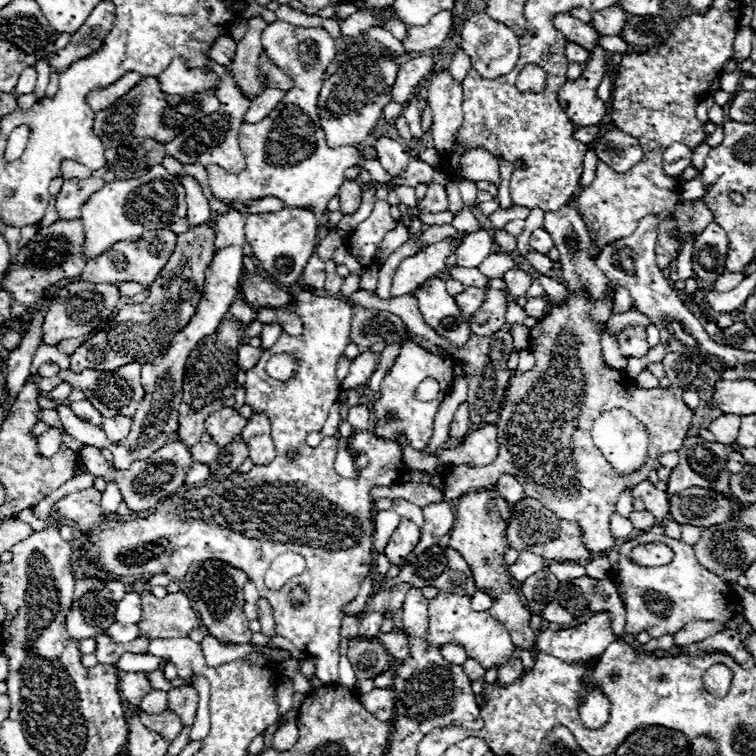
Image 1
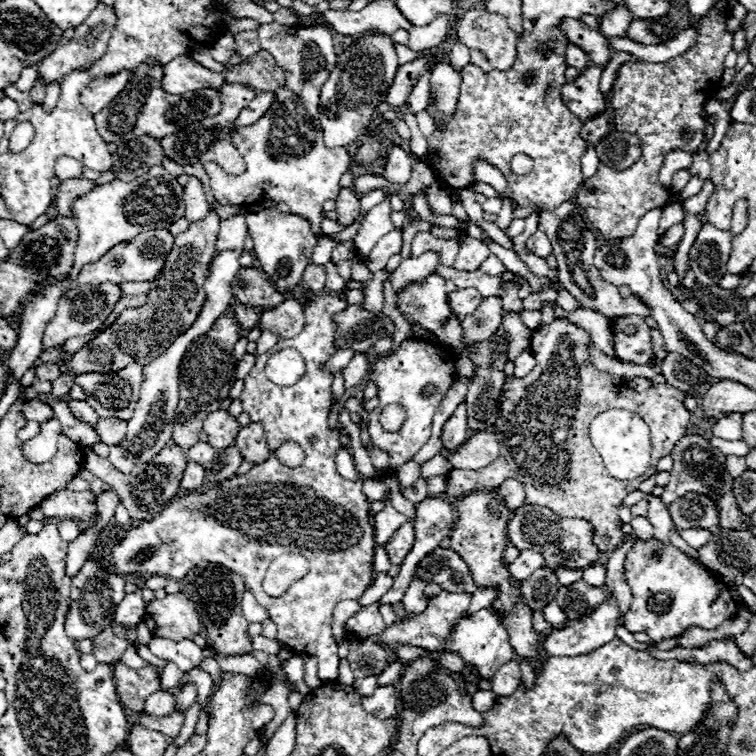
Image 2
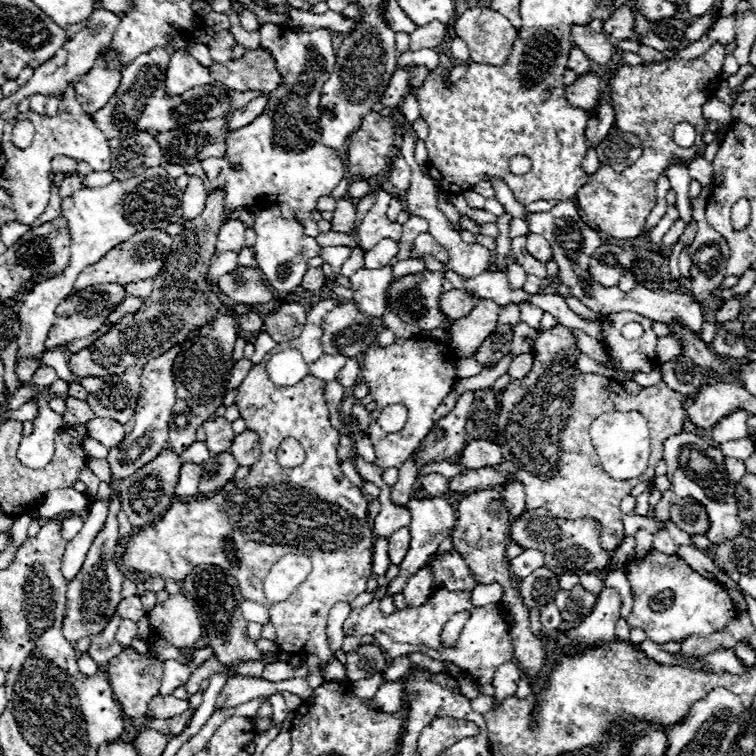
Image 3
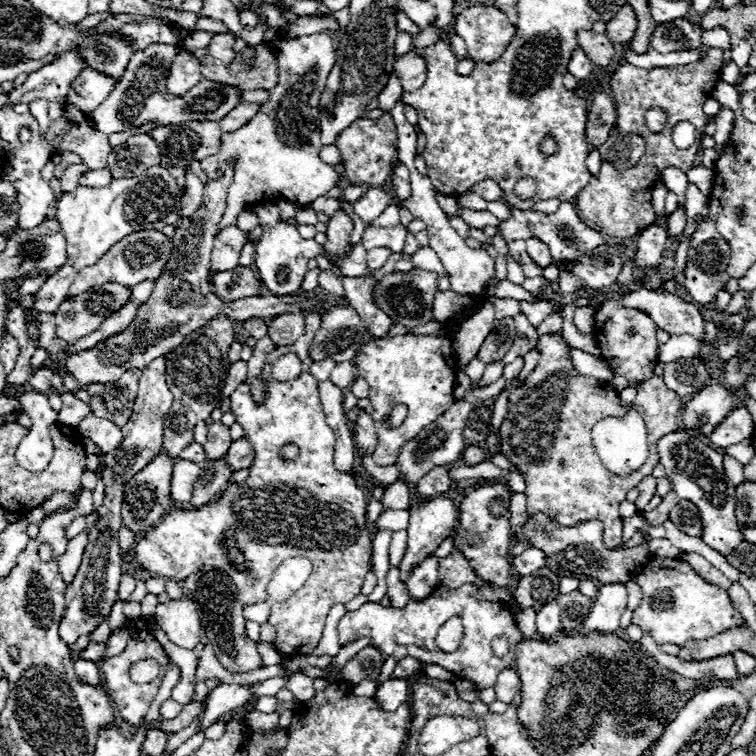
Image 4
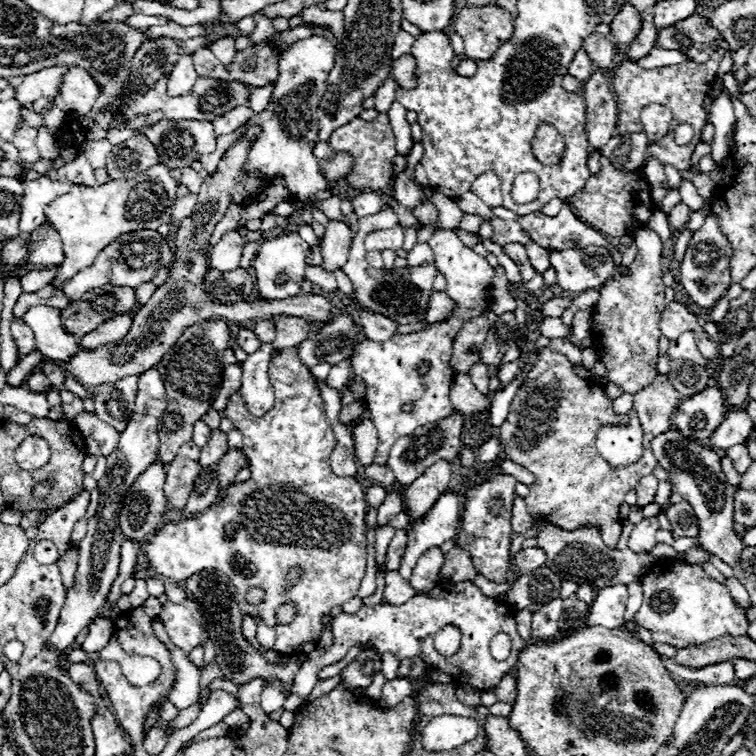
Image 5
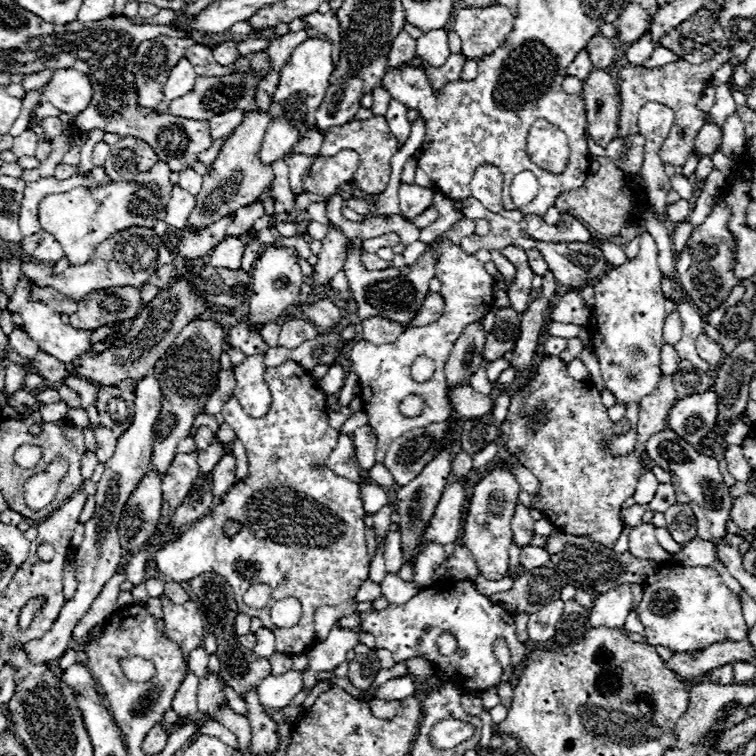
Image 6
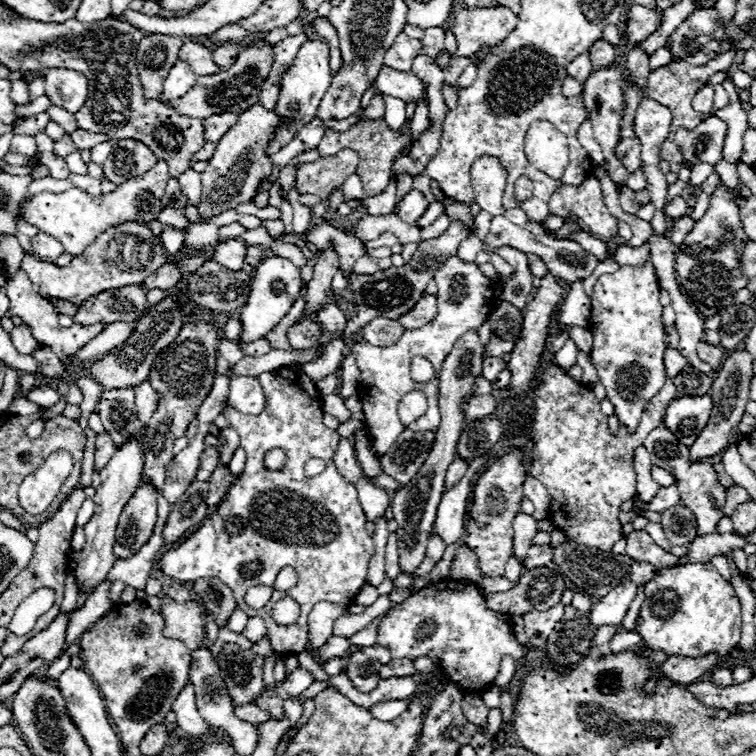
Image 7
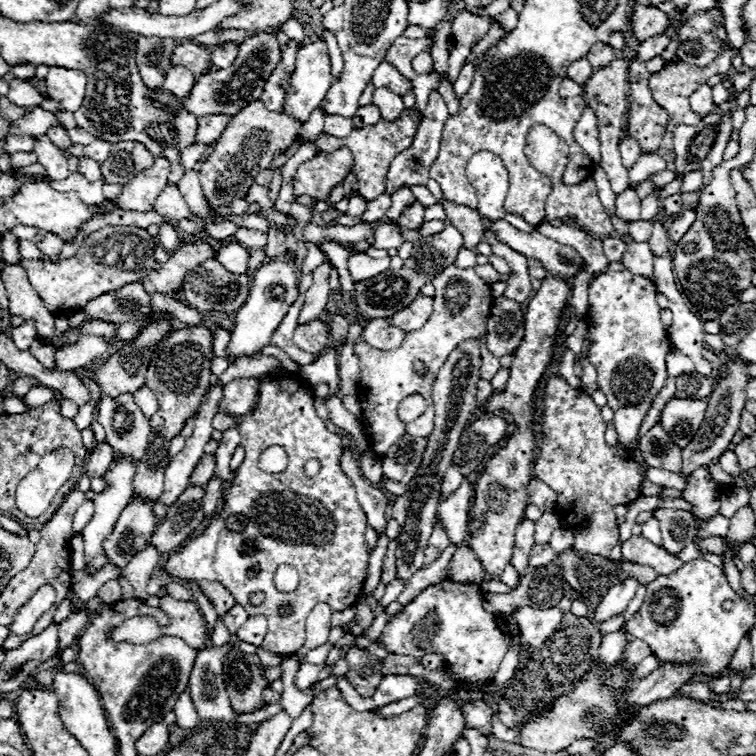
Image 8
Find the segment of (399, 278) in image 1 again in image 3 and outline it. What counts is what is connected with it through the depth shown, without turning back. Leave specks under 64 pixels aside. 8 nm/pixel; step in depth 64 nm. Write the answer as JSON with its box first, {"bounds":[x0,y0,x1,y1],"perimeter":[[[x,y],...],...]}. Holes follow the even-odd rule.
{"bounds":[394,258,424,276],"perimeter":[[[408,258],[408,260],[400,260],[396,266],[394,266],[394,276],[406,276],[406,274],[416,274],[416,272],[422,272],[424,270],[424,264],[414,260],[414,258]]]}

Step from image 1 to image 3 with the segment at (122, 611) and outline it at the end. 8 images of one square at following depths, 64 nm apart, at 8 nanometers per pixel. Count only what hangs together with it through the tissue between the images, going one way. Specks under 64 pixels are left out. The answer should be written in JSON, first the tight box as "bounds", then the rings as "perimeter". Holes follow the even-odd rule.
{"bounds":[118,596,146,622],"perimeter":[[[130,596],[130,598],[124,598],[120,604],[118,604],[118,612],[124,620],[132,620],[132,622],[138,622],[146,612],[144,612],[144,606],[140,602],[138,596]]]}

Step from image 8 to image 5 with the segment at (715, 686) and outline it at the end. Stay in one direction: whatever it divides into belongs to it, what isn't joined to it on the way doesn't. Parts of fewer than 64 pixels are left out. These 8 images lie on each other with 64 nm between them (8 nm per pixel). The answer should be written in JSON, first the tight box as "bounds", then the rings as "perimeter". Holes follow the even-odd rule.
{"bounds":[662,658,736,684],"perimeter":[[[662,658],[662,660],[674,678],[679,676],[685,680],[704,682],[704,684],[732,684],[736,680],[732,662],[720,662],[706,668],[693,669],[676,664],[672,658]]]}

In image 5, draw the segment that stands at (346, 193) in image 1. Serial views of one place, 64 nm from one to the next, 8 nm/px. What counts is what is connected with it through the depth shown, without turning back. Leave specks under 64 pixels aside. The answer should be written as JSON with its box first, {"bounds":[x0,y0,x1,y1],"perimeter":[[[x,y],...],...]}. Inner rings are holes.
{"bounds":[320,220,352,272],"perimeter":[[[330,220],[320,244],[322,260],[324,260],[322,268],[326,272],[336,272],[348,260],[350,244],[352,244],[352,232],[348,230],[348,226],[342,222]]]}

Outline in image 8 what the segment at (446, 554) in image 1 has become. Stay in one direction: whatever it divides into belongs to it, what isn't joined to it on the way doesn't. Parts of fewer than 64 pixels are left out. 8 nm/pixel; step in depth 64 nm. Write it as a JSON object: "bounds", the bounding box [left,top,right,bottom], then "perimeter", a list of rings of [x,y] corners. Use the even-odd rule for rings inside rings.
{"bounds":[448,546,486,584],"perimeter":[[[458,546],[448,564],[448,580],[462,584],[480,584],[484,578],[486,572],[478,556],[468,546]]]}

